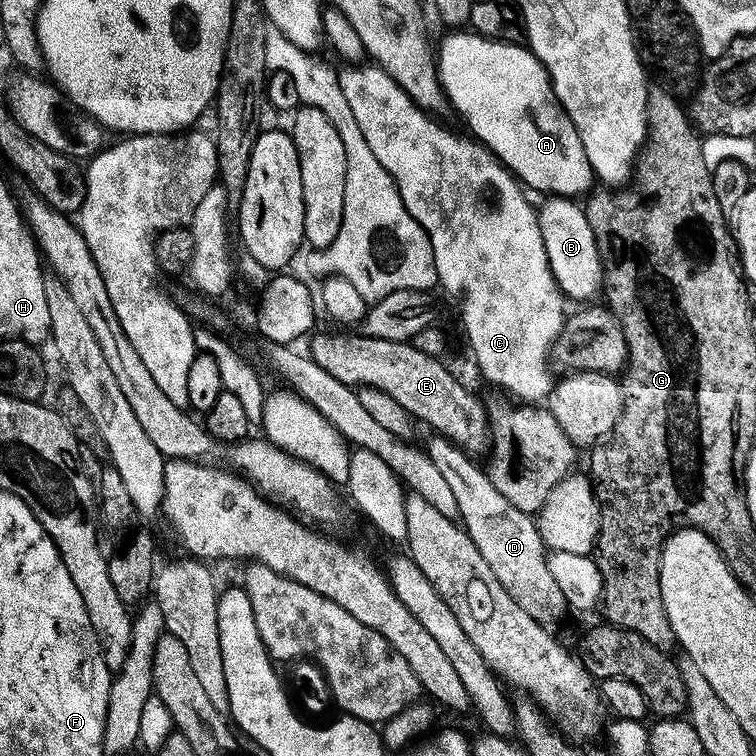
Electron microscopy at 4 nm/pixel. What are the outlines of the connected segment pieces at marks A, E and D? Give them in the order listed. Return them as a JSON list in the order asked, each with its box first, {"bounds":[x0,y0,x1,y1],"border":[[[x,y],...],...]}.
[{"bounds":[437,31,594,197],"border":[[[449,31],[440,48],[438,44],[437,71],[440,87],[468,123],[467,131],[521,185],[553,196],[583,197],[593,187],[594,173],[574,122],[553,95],[552,80],[542,62],[527,46],[503,44],[464,31]]]},{"bounds":[306,330,481,426],"border":[[[336,330],[340,332],[320,332],[317,331],[311,337],[312,345],[306,348],[307,355],[312,358],[318,366],[326,370],[327,374],[332,374],[338,381],[349,384],[351,386],[363,386],[366,388],[377,388],[386,394],[390,394],[390,398],[394,398],[394,402],[398,402],[398,406],[402,406],[409,414],[413,421],[419,422],[421,425],[427,426],[434,420],[442,420],[442,416],[448,416],[448,408],[476,408],[477,402],[481,401],[481,397],[477,393],[472,393],[446,365],[444,360],[424,354],[415,348],[412,343],[404,343],[402,341],[387,341],[385,338],[366,337],[361,334],[351,336],[351,331]]]},{"bounds":[426,434,570,626],"border":[[[432,434],[429,437],[428,445],[426,445],[427,454],[430,461],[438,466],[439,473],[446,478],[447,485],[450,486],[455,501],[458,502],[459,523],[474,542],[474,546],[478,546],[478,554],[482,554],[482,558],[486,558],[486,566],[490,566],[490,570],[494,570],[494,578],[498,578],[498,582],[504,587],[506,594],[510,594],[510,598],[514,598],[514,602],[518,602],[518,606],[522,606],[522,610],[526,610],[526,614],[530,614],[530,618],[534,618],[539,624],[553,626],[552,624],[558,623],[564,615],[569,615],[570,609],[566,598],[562,598],[562,590],[558,590],[558,584],[550,575],[546,559],[546,545],[540,537],[537,521],[529,513],[518,510],[518,506],[510,506],[510,502],[506,502],[506,498],[502,498],[502,494],[498,494],[498,486],[494,486],[494,482],[490,482],[488,473],[483,467],[473,470],[472,480],[463,480],[460,476],[464,476],[468,472],[469,453],[447,440],[445,436]]]}]

